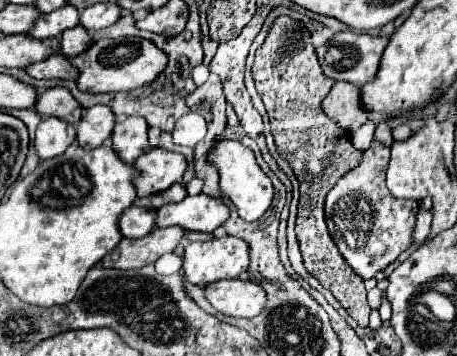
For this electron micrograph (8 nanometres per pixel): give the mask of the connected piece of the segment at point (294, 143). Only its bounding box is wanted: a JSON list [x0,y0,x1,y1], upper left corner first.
[252,16,370,326]

